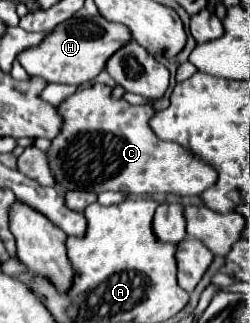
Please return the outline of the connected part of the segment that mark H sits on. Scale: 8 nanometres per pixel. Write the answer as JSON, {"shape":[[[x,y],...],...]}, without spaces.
{"shape":[[[72,16],[66,22],[58,24],[40,44],[22,50],[16,56],[16,60],[22,64],[22,68],[30,76],[40,76],[46,82],[80,86],[80,84],[92,82],[100,74],[100,70],[104,70],[106,60],[118,48],[122,48],[130,38],[132,36],[128,28],[120,24],[112,24],[102,16],[92,16],[92,18]]]}

